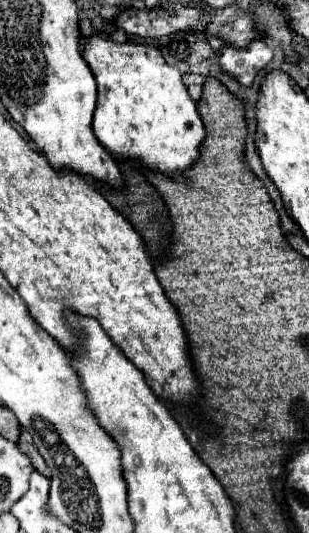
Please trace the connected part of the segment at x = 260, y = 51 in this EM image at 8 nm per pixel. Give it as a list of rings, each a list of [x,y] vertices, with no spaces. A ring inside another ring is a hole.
[[[258,39],[248,49],[226,47],[220,53],[218,63],[224,73],[234,77],[240,85],[250,87],[258,71],[264,69],[270,63],[270,59],[272,59],[270,47],[264,43],[264,39]]]

